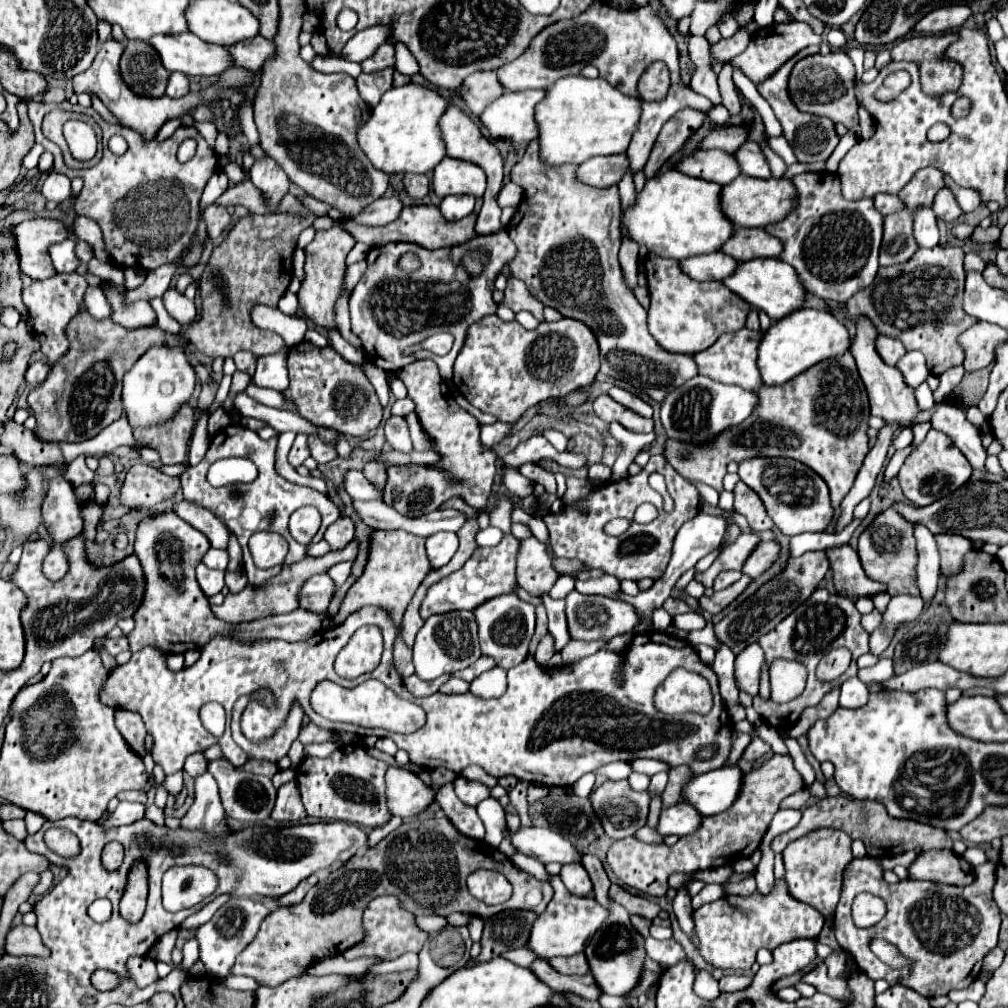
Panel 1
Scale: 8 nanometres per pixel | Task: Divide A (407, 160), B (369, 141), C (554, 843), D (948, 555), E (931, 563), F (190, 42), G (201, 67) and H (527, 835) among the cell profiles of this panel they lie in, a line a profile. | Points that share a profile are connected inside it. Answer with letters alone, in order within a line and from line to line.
A B
C H
D
E
F G

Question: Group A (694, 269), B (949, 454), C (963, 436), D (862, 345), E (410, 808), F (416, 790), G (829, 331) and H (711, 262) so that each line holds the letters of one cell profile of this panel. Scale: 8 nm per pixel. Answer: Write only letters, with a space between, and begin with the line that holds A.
A H
B
C
D
E F
G

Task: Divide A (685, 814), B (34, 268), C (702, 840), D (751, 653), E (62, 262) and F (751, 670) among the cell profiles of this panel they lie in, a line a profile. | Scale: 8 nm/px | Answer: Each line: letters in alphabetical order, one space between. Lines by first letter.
A
B
C
D F
E

